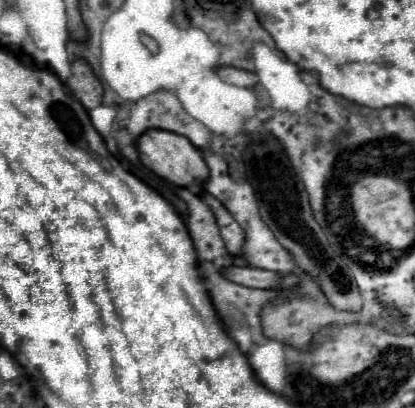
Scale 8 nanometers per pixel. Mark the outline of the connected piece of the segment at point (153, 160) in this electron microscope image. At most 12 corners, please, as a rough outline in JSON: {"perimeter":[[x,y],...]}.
{"perimeter":[[147,130],[143,166],[175,186],[203,184],[207,164],[185,136]]}

